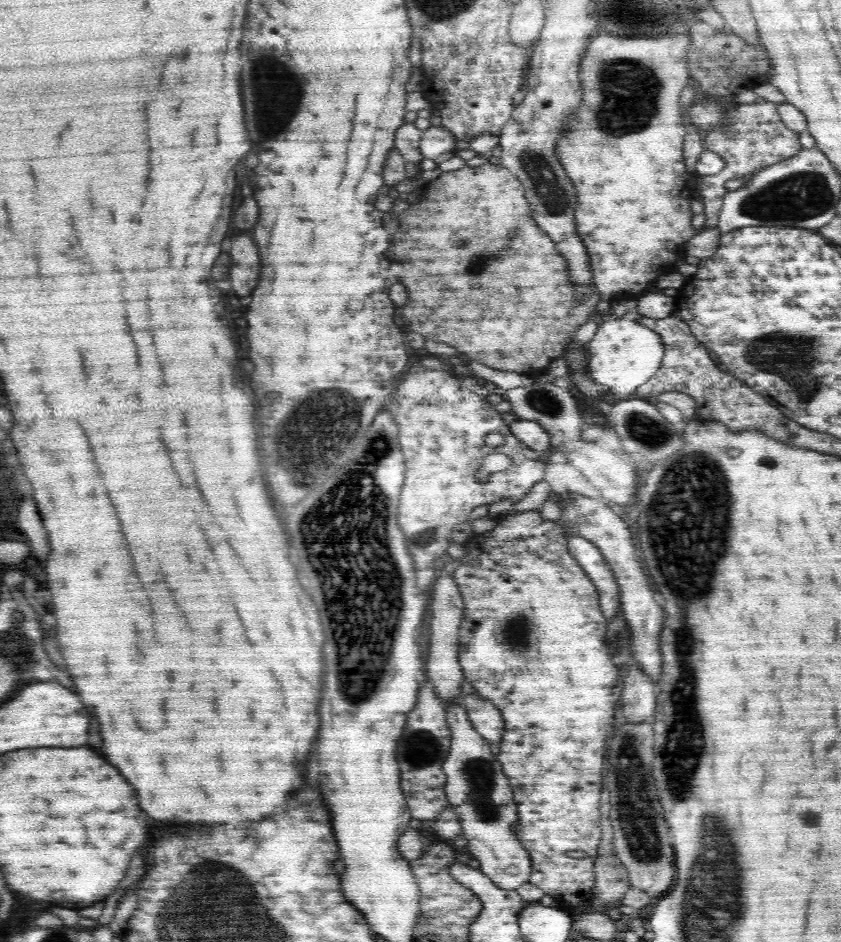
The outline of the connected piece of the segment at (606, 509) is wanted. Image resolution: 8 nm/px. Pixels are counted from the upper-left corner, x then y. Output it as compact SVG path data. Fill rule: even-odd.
M565 493L561 495L562 512L558 520L560 524L568 528L571 533L593 542L604 555L604 559L610 565L614 578L617 578L619 599L621 602L622 618L628 623L632 631L632 644L630 652L632 658L636 660L640 669L650 675L650 679L655 682L659 679L663 660L659 651L660 628L664 620L664 612L658 606L658 595L650 589L646 575L642 573L640 567L641 557L632 543L632 533L628 529L627 520L621 513L605 501Z

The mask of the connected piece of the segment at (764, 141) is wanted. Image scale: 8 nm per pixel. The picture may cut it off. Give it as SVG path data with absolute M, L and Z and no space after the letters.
M758 99L751 104L738 103L733 109L728 109L723 125L703 134L703 147L719 154L725 162L725 167L713 175L696 175L694 185L704 204L705 223L703 228L714 228L718 224L718 215L723 205L725 193L723 185L734 178L753 176L757 172L778 164L800 152L799 134L788 129L777 111L776 103Z

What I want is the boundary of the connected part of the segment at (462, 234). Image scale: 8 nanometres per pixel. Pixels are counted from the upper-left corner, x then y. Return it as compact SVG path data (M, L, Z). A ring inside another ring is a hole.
M487 161L477 166L466 164L461 169L442 172L436 179L424 185L423 188L426 190L426 199L420 200L416 204L410 204L408 209L397 216L398 228L396 230L398 232L395 232L391 238L394 243L393 254L404 268L404 276L400 278L400 282L408 290L408 302L402 306L402 314L408 320L410 328L414 332L422 334L425 340L442 342L458 348L460 352L468 354L468 358L471 360L484 362L484 366L490 366L492 370L516 371L516 374L526 374L528 376L532 376L536 372L543 372L550 361L564 355L566 347L571 344L580 326L586 324L588 318L592 316L592 312L603 301L602 296L594 289L588 292L584 300L579 300L578 294L574 290L575 286L570 282L570 276L566 274L568 265L566 265L564 257L556 249L556 243L536 224L532 216L532 209L528 206L525 197L524 186L517 179L517 176L512 174L505 166Z

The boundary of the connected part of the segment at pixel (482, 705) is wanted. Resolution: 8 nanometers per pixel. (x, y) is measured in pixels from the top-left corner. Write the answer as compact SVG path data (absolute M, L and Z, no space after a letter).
M475 693L462 696L458 702L468 713L474 729L490 743L499 743L505 728L504 717L496 705Z

